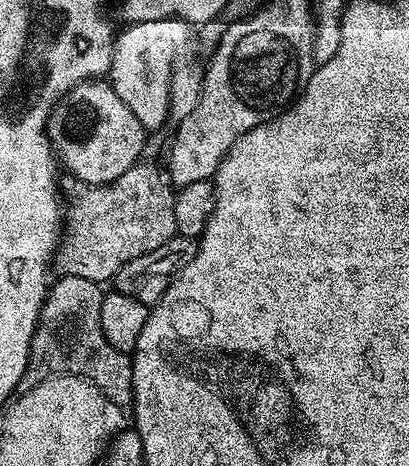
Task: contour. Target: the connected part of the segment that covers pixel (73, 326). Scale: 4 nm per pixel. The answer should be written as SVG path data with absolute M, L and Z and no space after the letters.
M65 274L49 285L48 299L40 309L40 319L32 337L26 372L16 385L19 393L30 392L49 374L73 374L85 378L122 408L132 404L132 360L123 354L102 332L102 300L105 291L82 276Z

